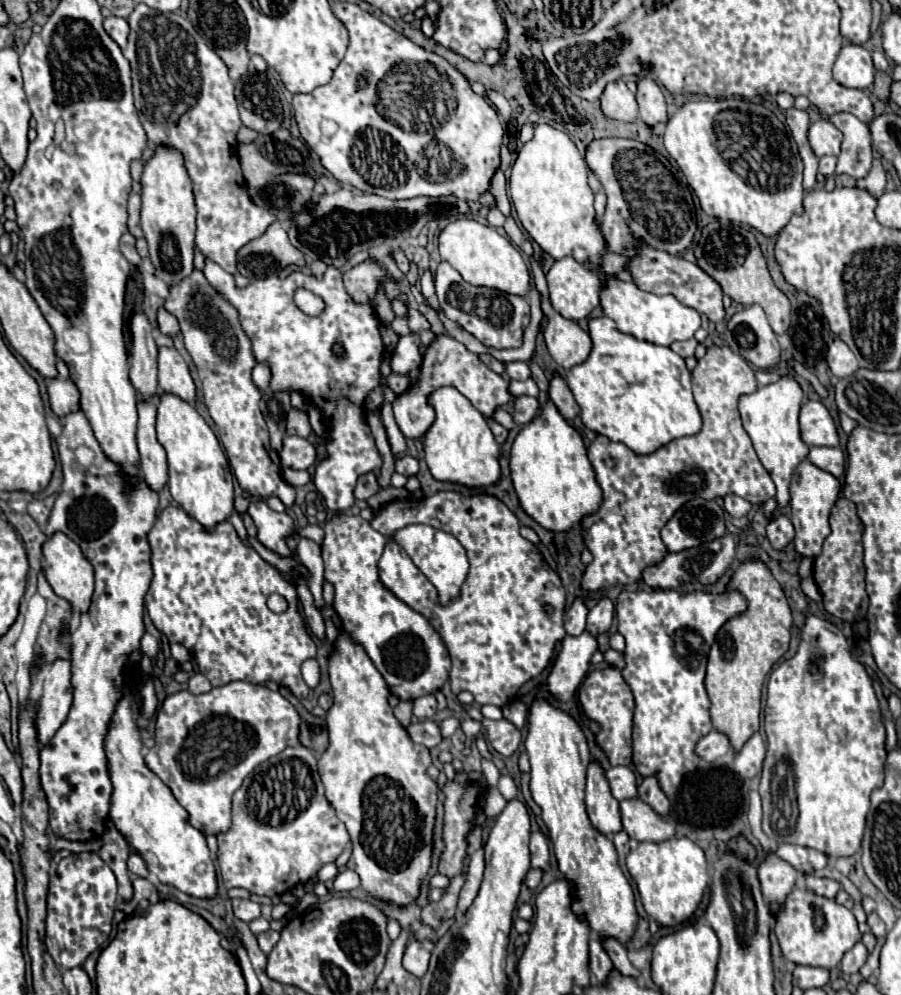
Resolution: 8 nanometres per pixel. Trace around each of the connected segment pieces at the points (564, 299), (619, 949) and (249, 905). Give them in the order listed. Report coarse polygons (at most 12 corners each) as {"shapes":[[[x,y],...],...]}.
{"shapes":[[[572,256],[546,274],[552,306],[570,320],[600,304],[600,278]],[[604,938],[602,946],[616,970],[632,976],[626,948],[616,938]],[[232,898],[234,916],[244,922],[260,918],[260,904]]]}

